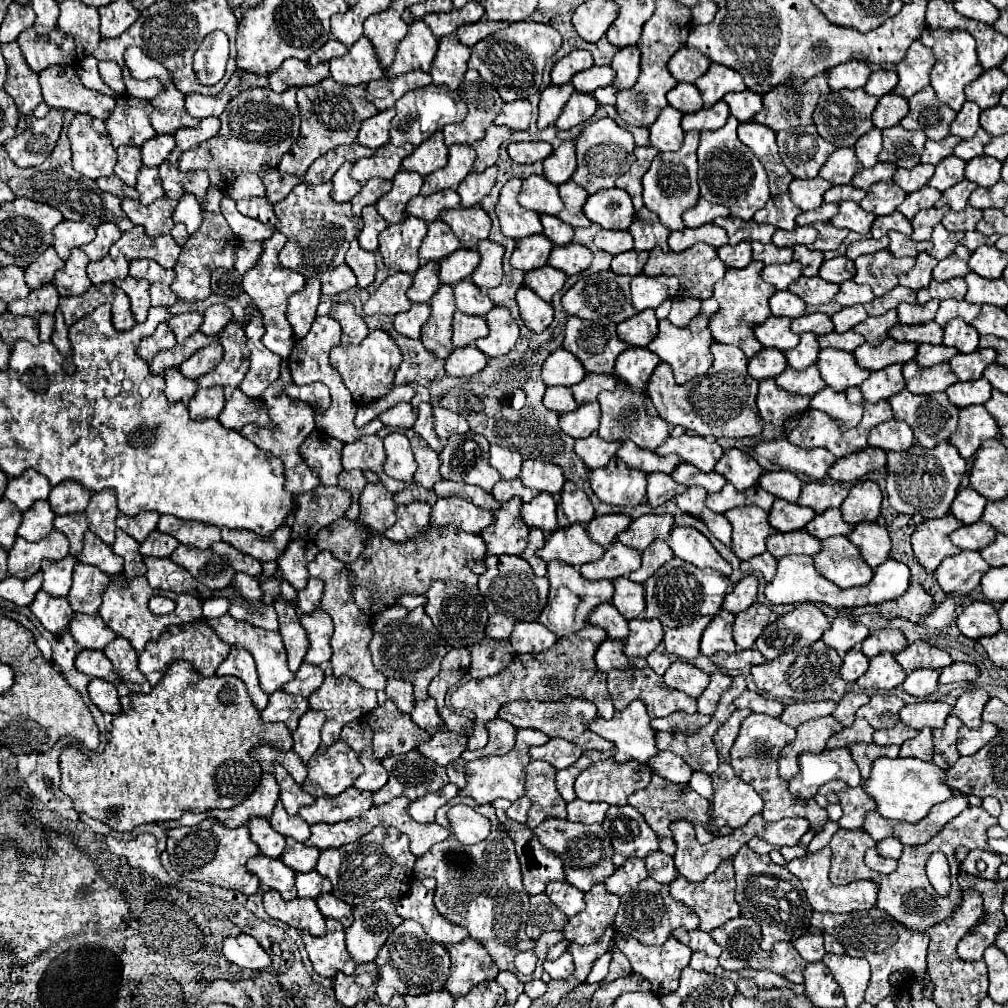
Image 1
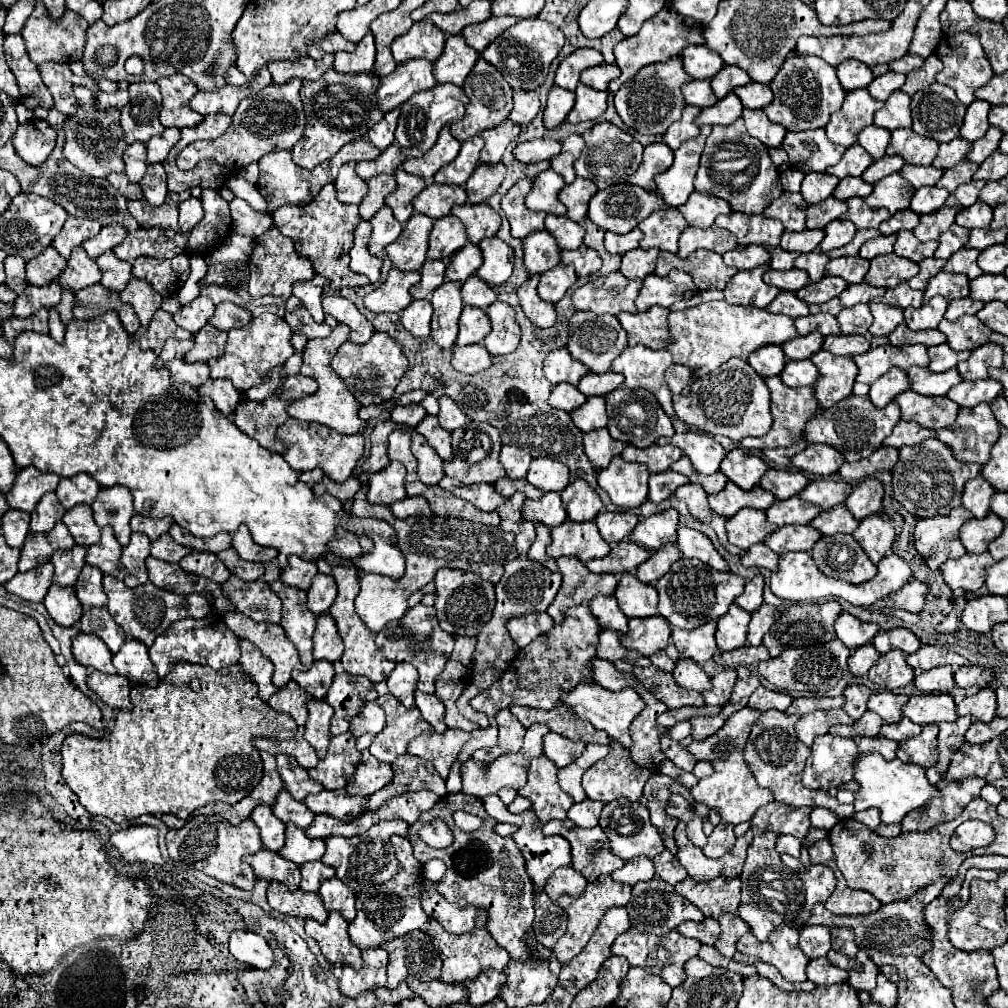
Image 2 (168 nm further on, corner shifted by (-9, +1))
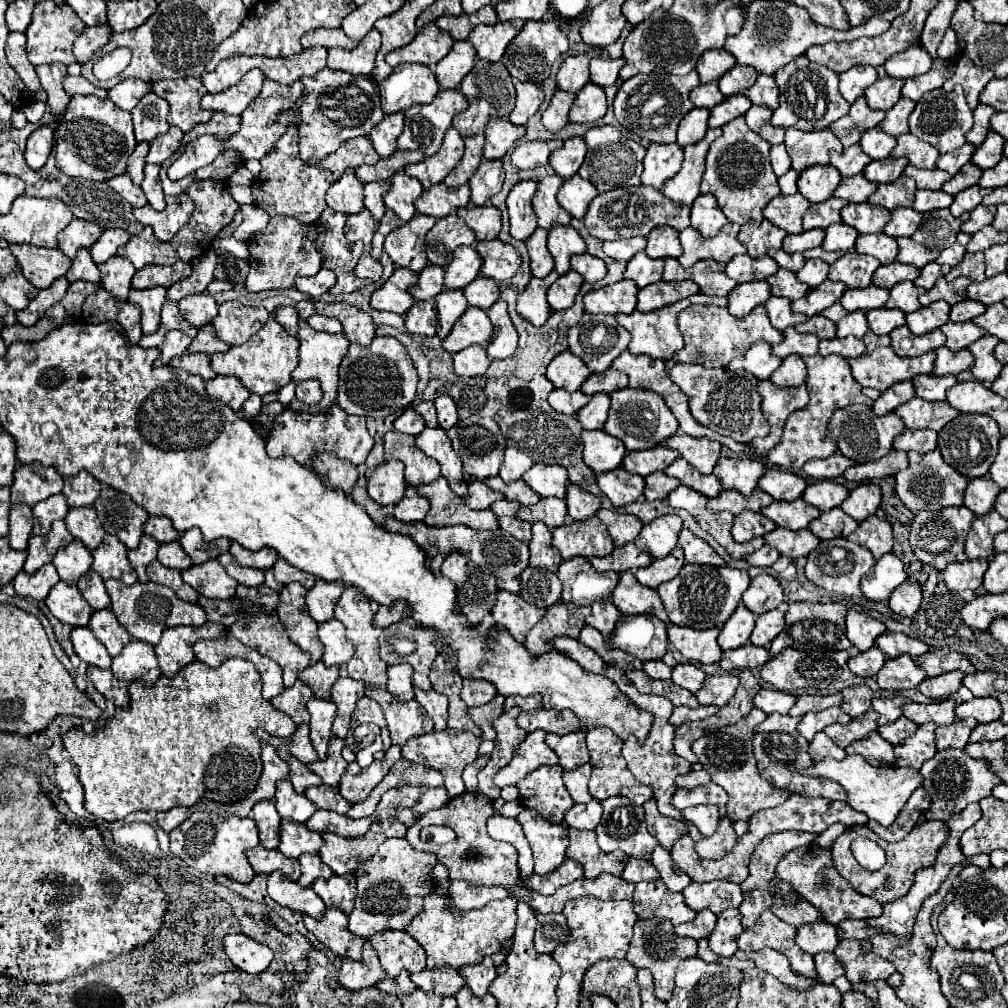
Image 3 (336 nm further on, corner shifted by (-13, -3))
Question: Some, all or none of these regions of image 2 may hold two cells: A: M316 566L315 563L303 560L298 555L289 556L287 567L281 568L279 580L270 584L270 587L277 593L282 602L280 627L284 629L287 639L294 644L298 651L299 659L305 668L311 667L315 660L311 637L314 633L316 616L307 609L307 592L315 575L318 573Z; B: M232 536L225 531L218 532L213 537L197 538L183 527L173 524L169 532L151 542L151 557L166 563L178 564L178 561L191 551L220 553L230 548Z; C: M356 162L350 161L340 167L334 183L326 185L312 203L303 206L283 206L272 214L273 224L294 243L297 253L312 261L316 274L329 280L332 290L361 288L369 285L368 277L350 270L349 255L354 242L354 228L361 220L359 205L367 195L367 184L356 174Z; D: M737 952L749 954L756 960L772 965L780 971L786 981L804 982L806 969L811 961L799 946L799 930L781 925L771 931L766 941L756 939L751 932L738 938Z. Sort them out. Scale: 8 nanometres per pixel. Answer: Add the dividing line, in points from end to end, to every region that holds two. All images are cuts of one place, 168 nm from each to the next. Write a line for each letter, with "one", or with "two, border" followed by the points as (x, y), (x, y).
A: two, border (278, 580), (301, 588), (306, 592)
B: two, border (169, 532), (169, 535), (175, 542), (191, 550)
C: two, border (333, 183), (334, 195), (339, 200), (343, 203), (352, 203), (358, 206)
D: one

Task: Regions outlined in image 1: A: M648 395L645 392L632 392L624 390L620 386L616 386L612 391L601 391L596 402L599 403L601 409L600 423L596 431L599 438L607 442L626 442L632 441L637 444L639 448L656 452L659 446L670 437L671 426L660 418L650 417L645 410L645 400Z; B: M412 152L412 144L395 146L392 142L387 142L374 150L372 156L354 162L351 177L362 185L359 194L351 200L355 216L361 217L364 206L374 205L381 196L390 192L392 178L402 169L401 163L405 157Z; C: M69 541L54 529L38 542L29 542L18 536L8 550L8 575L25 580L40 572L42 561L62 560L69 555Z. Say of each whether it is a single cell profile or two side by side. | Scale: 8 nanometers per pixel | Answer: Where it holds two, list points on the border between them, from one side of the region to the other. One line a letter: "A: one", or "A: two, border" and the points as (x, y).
A: one
B: two, border (391, 180), (375, 176), (361, 184)
C: one

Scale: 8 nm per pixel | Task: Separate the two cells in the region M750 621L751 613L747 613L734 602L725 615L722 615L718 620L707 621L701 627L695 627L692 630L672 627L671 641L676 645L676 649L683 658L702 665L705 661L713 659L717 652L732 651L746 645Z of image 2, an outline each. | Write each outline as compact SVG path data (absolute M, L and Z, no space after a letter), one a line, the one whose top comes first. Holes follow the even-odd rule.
M734 602L727 613L717 620L715 640L719 652L732 651L746 645L750 621L751 613L747 613Z
M717 620L707 621L701 627L692 630L672 627L671 641L683 658L702 665L705 661L713 659L719 652L715 640L716 629Z

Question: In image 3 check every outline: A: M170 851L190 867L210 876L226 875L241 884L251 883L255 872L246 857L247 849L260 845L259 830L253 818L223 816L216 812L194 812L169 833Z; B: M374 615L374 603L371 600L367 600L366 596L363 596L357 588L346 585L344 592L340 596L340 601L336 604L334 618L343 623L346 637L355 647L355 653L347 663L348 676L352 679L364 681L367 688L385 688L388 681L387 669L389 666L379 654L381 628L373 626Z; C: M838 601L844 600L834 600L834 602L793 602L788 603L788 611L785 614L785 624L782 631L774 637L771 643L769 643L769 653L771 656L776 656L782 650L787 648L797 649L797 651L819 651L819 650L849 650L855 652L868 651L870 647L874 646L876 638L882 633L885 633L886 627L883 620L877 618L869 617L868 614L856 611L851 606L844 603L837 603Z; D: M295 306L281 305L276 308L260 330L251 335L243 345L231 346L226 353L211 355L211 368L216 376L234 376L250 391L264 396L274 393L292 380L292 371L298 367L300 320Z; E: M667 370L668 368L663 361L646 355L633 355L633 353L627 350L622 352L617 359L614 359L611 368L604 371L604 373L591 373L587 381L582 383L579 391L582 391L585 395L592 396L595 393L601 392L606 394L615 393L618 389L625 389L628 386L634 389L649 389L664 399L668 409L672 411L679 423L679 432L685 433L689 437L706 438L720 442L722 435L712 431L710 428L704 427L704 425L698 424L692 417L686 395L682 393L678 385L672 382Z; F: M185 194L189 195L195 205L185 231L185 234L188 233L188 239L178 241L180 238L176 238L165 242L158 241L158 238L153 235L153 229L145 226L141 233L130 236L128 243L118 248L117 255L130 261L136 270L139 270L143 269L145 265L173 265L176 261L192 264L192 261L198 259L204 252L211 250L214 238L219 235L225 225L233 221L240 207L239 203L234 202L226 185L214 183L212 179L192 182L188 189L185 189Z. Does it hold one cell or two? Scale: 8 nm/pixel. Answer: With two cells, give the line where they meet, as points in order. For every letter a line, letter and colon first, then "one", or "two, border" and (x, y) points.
A: one
B: one
C: two, border (848, 607), (844, 617), (845, 637), (853, 650)
D: two, border (275, 312), (274, 318), (297, 340)
E: two, border (611, 368), (622, 371), (627, 376), (629, 385)
F: one

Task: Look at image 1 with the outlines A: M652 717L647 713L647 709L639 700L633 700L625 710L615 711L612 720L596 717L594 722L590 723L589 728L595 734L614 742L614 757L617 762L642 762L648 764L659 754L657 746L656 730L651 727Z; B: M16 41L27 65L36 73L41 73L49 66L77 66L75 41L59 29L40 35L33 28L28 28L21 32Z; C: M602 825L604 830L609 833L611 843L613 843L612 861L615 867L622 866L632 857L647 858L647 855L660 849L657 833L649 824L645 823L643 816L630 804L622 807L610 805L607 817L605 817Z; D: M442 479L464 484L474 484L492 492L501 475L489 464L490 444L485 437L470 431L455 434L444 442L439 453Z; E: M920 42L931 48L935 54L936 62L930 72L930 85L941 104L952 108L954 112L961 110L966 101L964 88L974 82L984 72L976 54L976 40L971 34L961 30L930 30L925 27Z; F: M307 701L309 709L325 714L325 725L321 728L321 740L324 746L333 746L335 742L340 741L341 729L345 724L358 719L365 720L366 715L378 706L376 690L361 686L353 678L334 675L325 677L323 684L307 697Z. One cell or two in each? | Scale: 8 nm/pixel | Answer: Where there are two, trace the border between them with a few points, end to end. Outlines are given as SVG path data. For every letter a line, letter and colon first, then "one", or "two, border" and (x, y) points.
A: one
B: one
C: one
D: one
E: one
F: one

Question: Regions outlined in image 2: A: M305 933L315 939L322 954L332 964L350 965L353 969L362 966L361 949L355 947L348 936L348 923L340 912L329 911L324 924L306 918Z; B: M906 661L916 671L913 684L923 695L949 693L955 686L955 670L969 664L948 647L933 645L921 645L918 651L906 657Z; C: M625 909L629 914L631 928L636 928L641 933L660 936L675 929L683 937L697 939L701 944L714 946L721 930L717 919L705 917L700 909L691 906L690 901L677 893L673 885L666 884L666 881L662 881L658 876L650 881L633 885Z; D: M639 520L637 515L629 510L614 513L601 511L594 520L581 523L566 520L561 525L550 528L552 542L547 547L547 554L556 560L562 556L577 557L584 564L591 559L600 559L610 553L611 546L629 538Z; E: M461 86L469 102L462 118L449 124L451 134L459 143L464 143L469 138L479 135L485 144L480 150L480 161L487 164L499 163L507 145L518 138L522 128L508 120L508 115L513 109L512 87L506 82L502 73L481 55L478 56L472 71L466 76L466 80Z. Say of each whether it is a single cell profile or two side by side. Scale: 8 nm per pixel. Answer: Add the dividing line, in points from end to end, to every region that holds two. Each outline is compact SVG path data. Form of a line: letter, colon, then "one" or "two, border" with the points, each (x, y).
A: one
B: two, border (955, 669), (949, 664), (942, 664), (916, 671)
C: two, border (705, 917), (699, 921), (686, 920), (677, 929)
D: two, border (594, 520), (599, 534), (610, 546)
E: two, border (507, 119), (505, 118), (493, 126), (484, 128), (479, 134)

